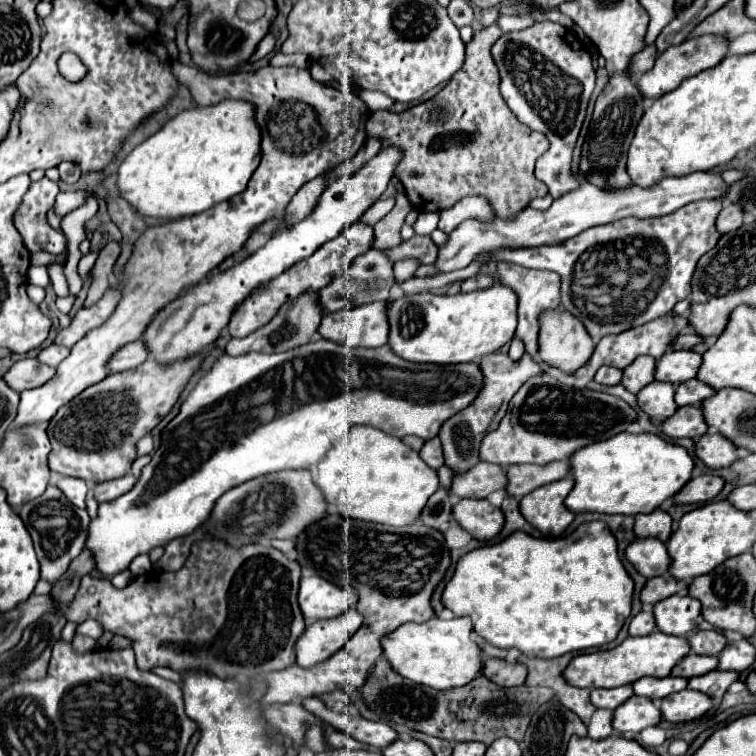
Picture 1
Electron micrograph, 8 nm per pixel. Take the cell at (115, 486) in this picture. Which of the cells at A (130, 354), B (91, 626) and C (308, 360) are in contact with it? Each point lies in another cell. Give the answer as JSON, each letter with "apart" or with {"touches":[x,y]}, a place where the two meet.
{"A":"apart","B":"apart","C":{"touches":[118,496]}}

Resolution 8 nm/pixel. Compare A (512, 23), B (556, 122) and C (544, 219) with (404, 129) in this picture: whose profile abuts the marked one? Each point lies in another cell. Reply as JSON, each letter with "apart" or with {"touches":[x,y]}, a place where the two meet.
{"A":{"touches":[498,27]},"B":{"touches":[518,119]},"C":{"touches":[512,217]}}

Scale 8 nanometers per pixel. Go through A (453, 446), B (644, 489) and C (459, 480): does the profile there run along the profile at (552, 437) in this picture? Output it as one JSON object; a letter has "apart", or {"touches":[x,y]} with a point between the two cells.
{"A":{"touches":[504,412]},"B":{"touches":[591,443]},"C":{"touches":[493,462]}}

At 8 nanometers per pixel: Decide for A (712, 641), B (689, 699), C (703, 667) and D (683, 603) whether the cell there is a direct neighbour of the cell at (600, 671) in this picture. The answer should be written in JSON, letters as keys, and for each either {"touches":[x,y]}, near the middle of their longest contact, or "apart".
{"A":{"touches":[688,643]},"B":"apart","C":{"touches":[676,663]},"D":{"touches":[670,634]}}

